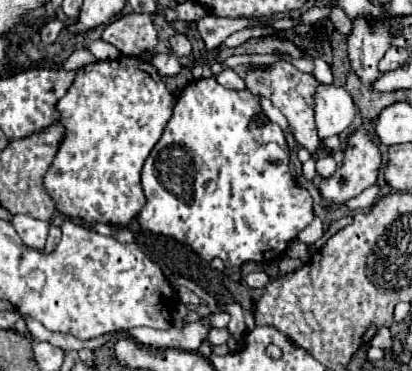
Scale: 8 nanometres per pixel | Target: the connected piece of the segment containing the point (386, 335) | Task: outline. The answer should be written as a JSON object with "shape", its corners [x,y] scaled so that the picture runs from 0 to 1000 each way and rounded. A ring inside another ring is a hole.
{"shape":[[[925,881],[925,887],[915,892],[915,903],[900,914],[900,930],[905,930],[905,935],[925,935],[934,951],[949,951],[949,957],[954,957],[949,925],[954,925],[954,908],[949,908],[949,898],[944,898],[939,881]]]}

